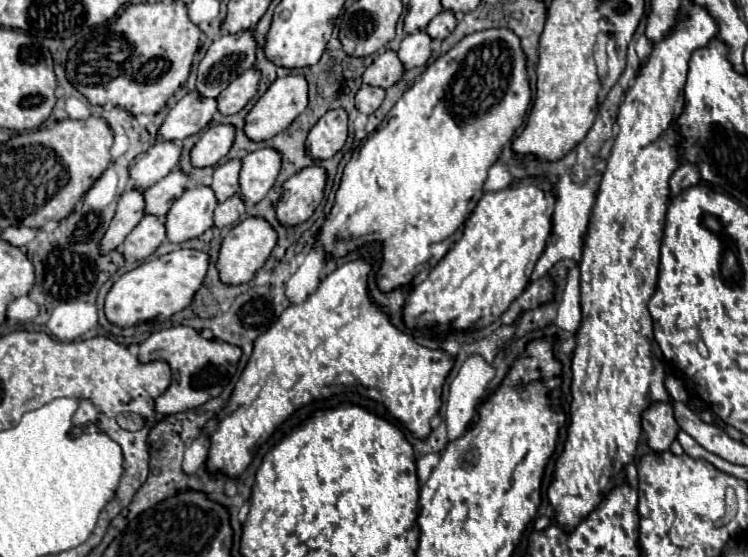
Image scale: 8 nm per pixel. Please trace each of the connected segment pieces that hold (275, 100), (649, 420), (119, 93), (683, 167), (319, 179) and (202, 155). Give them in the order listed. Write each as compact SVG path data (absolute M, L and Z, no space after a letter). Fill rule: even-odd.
M287 75L277 79L257 101L251 113L245 117L247 137L251 137L253 141L267 141L275 137L275 133L281 133L283 129L287 129L287 125L291 125L291 121L295 121L307 109L307 91L309 91L309 85L303 75Z
M657 401L643 413L643 433L647 435L647 443L653 451L667 451L679 433L679 423L675 421L673 403Z
M183 1L129 5L113 25L95 27L85 45L83 39L77 41L69 51L67 79L91 105L113 103L133 115L155 115L187 81L199 37L201 29L189 19Z
M681 163L679 169L673 173L669 185L671 185L671 195L679 195L683 189L701 183L701 173L699 167L693 163Z
M311 165L283 183L277 217L283 225L299 225L307 221L323 201L327 171L321 165Z
M213 125L209 127L201 139L195 143L191 151L191 161L195 167L207 167L219 163L235 141L235 125Z

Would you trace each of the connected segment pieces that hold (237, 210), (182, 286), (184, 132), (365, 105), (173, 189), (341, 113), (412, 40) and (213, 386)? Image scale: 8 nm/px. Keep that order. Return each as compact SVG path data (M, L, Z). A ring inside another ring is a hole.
M241 195L229 197L227 201L219 203L215 209L215 225L217 227L227 227L237 223L237 219L245 213L245 201Z
M177 249L121 275L105 297L105 315L119 327L131 327L141 321L169 319L173 313L189 307L195 293L203 285L209 269L209 255L197 249Z
M197 91L185 95L159 127L159 135L169 141L181 141L209 125L217 111L217 99L201 97Z
M363 85L357 95L355 95L355 101L357 101L357 109L361 113L367 113L371 115L373 111L379 109L379 105L383 103L385 99L385 89L381 87L373 87L373 85Z
M181 169L171 171L167 177L157 181L153 187L145 189L145 213L163 217L167 215L167 209L171 209L173 201L183 195L183 191L189 185L189 175Z
M331 109L327 111L317 125L311 129L307 137L307 151L315 159L329 159L337 151L343 149L347 137L349 137L349 127L347 127L349 115L345 109Z
M417 31L413 35L407 35L397 51L399 59L403 61L403 67L413 69L425 65L431 57L431 41L433 39L427 35L427 31Z
M185 325L157 331L149 339L145 339L137 349L141 363L153 361L153 359L165 359L173 371L173 381L169 389L155 399L155 409L157 413L163 413L163 415L181 413L181 411L199 407L213 397L219 397L225 385L235 375L241 353L243 353L241 347L225 341L217 341L217 339L205 339L197 329L185 327Z

